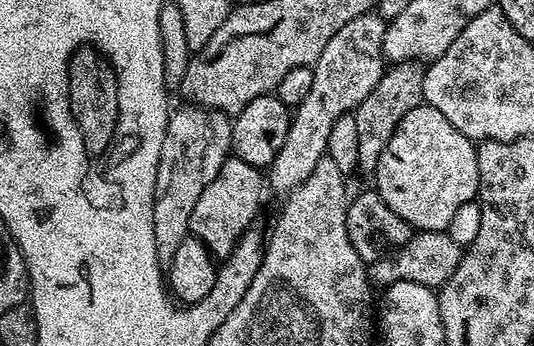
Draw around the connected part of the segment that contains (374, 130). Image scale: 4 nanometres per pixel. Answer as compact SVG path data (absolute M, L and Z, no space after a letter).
M419 62L393 63L384 72L384 76L374 85L374 89L355 109L358 121L358 167L362 172L375 172L378 161L382 157L382 149L394 137L394 129L410 109L424 103L422 81L424 80L424 67Z

